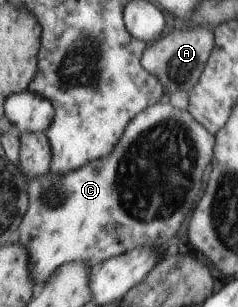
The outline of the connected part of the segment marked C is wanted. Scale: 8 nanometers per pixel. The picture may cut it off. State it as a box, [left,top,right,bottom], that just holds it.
[22,98,217,284]

